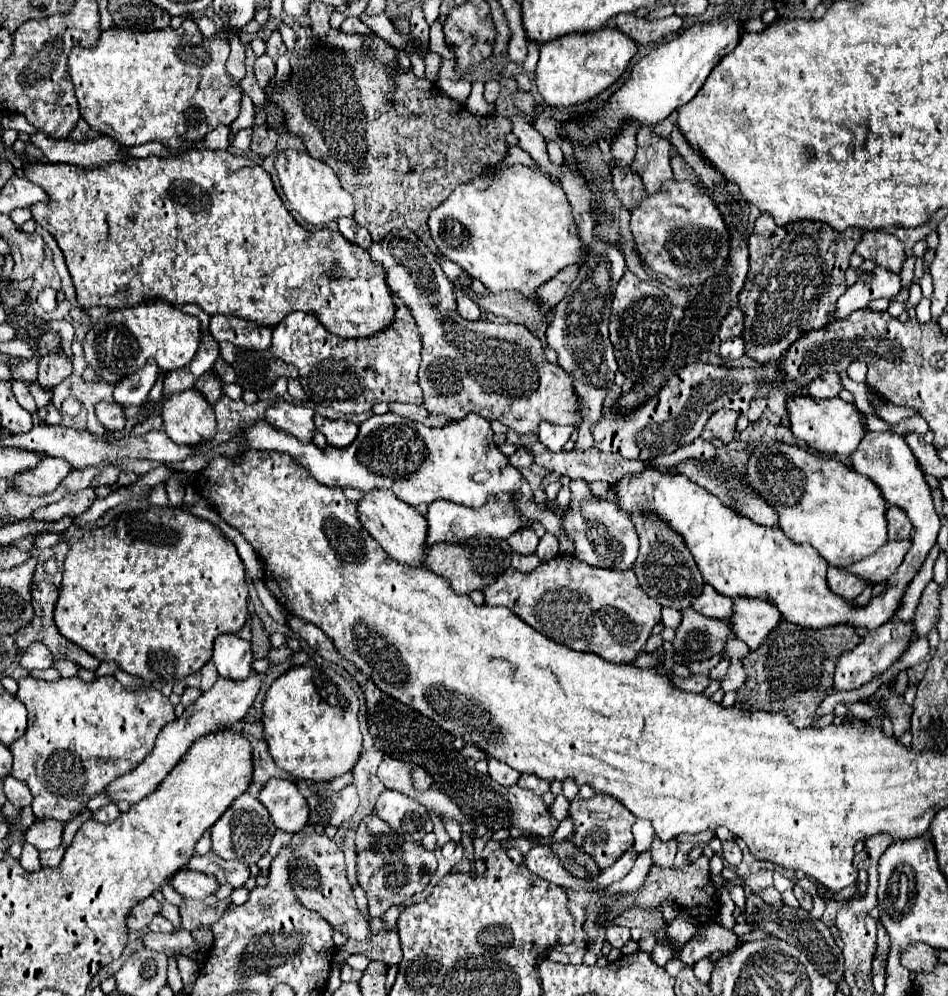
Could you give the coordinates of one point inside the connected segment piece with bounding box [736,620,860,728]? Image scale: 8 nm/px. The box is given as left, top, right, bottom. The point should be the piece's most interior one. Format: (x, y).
(791, 671)

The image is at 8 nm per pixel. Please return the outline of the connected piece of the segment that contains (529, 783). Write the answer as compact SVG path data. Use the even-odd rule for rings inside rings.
M522 774L522 776L520 776L520 780L518 780L518 786L520 786L520 788L528 788L528 790L536 792L538 796L542 796L544 792L548 792L548 790L550 790L548 780L542 780L542 778L534 776L534 774Z

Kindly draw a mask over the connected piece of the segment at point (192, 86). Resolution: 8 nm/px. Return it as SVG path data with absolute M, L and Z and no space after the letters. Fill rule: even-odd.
M186 20L180 28L162 28L150 32L120 30L118 26L102 30L100 40L92 48L74 46L68 56L68 74L80 106L80 116L106 136L118 138L124 146L140 146L160 140L166 148L178 150L184 140L202 140L218 124L232 124L240 112L242 88L226 74L226 58L230 42L220 38L204 38L198 28L188 26Z

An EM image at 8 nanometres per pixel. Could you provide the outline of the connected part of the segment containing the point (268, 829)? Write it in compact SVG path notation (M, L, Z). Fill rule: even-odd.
M244 792L230 804L230 808L210 828L212 852L216 856L220 856L222 860L242 860L244 864L256 864L260 860L260 856L264 856L268 852L274 830L276 828L274 828L274 824L270 820L268 810L260 804L258 798Z

